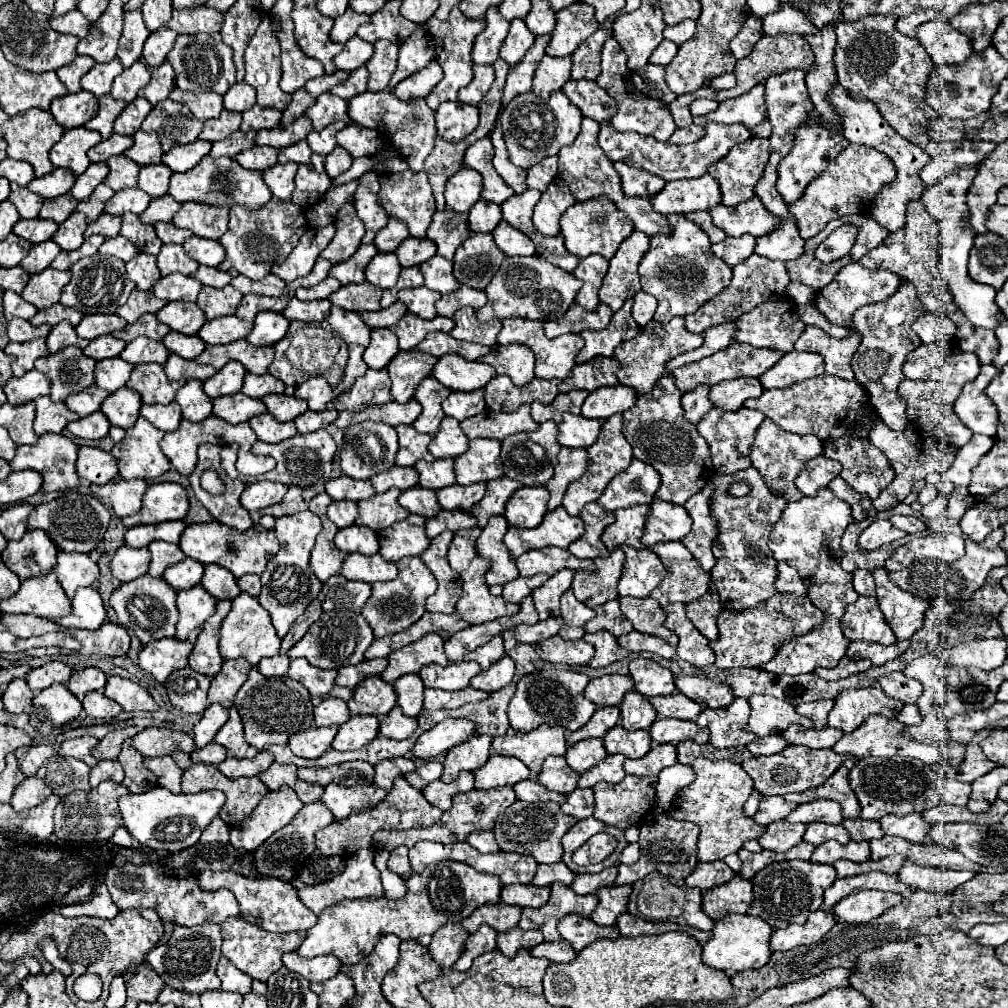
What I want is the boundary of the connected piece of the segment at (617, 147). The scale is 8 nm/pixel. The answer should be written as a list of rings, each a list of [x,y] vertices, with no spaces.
[[[605,120],[599,124],[599,146],[603,148],[605,156],[613,162],[625,162],[633,168],[641,168],[649,174],[661,176],[665,182],[681,180],[681,178],[699,178],[707,174],[707,166],[721,160],[735,144],[745,142],[751,138],[751,132],[743,128],[743,124],[705,124],[705,136],[695,144],[685,146],[673,146],[669,142],[659,142],[651,136],[643,136],[637,132],[615,132],[611,120]]]

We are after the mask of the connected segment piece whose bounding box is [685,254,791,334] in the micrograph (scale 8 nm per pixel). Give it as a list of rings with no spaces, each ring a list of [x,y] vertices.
[[[751,254],[747,260],[743,260],[743,264],[737,264],[733,268],[733,280],[723,292],[719,292],[719,296],[711,298],[695,314],[685,316],[685,328],[689,332],[701,334],[709,326],[723,324],[723,322],[735,322],[741,314],[753,310],[755,306],[759,306],[767,300],[785,300],[789,282],[791,280],[787,276],[787,268],[783,262],[773,262],[773,260],[767,260],[759,254]]]

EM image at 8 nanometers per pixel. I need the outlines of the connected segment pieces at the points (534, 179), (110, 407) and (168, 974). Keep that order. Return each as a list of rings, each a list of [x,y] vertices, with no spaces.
[[[549,156],[543,162],[539,162],[537,166],[529,168],[527,186],[535,188],[539,192],[545,192],[555,176],[557,176],[557,156]]]
[[[119,388],[119,392],[109,394],[109,398],[101,404],[101,412],[109,418],[113,426],[131,428],[139,418],[141,396],[129,388]]]
[[[175,924],[171,938],[147,954],[147,962],[165,980],[165,984],[169,984],[175,990],[195,992],[195,994],[221,988],[221,980],[215,974],[219,958],[221,958],[221,926],[219,924],[201,924],[199,928],[183,928]]]

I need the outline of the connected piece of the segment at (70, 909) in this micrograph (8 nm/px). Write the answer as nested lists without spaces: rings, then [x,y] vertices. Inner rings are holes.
[[[99,884],[95,888],[93,898],[79,902],[79,904],[69,904],[63,908],[57,908],[59,914],[67,916],[67,918],[75,918],[75,916],[93,916],[93,918],[115,918],[119,914],[119,908],[113,904],[111,894],[107,892],[107,886]]]

